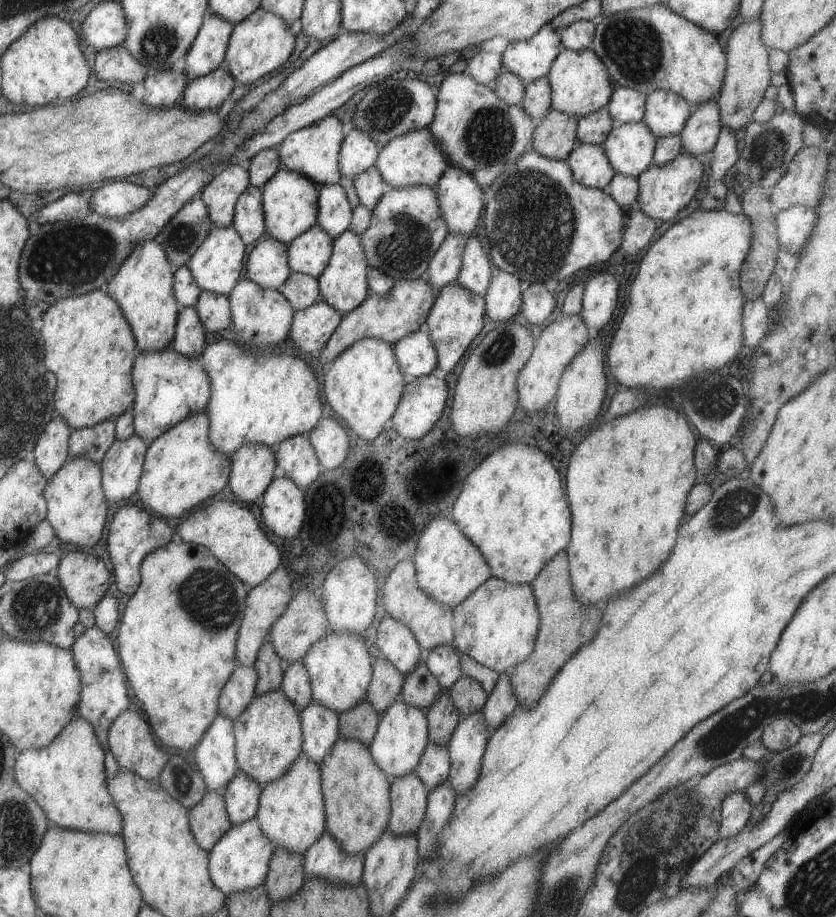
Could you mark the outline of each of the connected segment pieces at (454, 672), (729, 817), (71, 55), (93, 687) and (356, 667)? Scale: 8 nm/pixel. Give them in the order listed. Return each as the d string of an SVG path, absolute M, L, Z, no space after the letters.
M438 645L429 651L427 667L443 689L449 689L463 674L461 653L455 645Z
M744 791L727 793L721 806L719 838L728 838L738 834L748 822L752 808L753 804Z
M59 16L44 17L31 24L29 30L5 50L1 69L1 90L10 100L10 108L16 104L26 109L59 104L78 94L90 80L90 66L80 48L79 36L70 21Z
M98 625L87 628L84 634L76 638L71 649L81 676L80 700L77 706L78 716L92 724L96 736L106 752L106 772L108 780L114 778L121 769L115 754L109 748L109 728L115 718L131 706L128 696L128 682L112 639Z
M328 630L324 638L308 649L303 661L309 674L313 698L320 704L341 713L365 700L373 677L374 657L370 655L362 635Z

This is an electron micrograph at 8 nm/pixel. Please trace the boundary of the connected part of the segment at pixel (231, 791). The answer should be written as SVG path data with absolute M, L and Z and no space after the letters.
M236 771L222 791L226 808L233 825L257 816L262 786L244 771Z

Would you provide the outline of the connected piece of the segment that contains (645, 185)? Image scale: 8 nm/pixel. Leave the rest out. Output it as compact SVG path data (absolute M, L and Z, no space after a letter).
M683 150L665 165L650 165L637 178L639 197L635 205L654 220L666 222L674 218L696 196L696 192L702 184L702 176L704 176L702 164L703 162L699 157Z

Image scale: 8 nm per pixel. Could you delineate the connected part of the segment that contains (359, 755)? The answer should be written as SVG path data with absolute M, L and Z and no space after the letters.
M340 737L321 765L327 830L345 853L366 852L388 829L391 817L391 779L373 761L367 744Z

